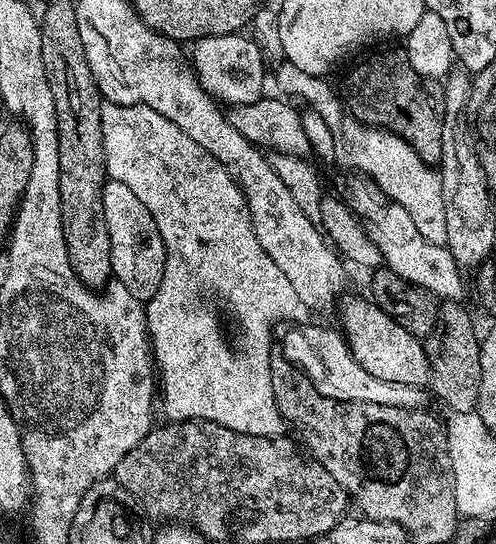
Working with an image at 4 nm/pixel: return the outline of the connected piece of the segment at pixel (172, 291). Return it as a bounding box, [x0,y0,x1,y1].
[101,104,311,436]

